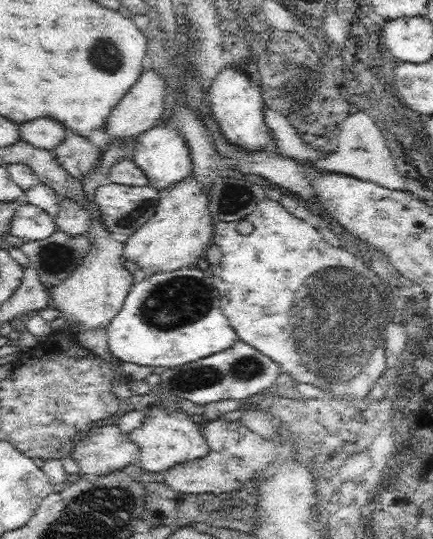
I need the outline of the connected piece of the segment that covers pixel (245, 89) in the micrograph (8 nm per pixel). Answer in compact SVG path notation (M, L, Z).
M232 64L225 65L211 83L208 99L215 122L219 124L223 138L231 146L245 152L261 152L275 148L274 138L269 135L270 129L264 121L265 106L261 98L261 87L253 84L245 72L234 68Z

